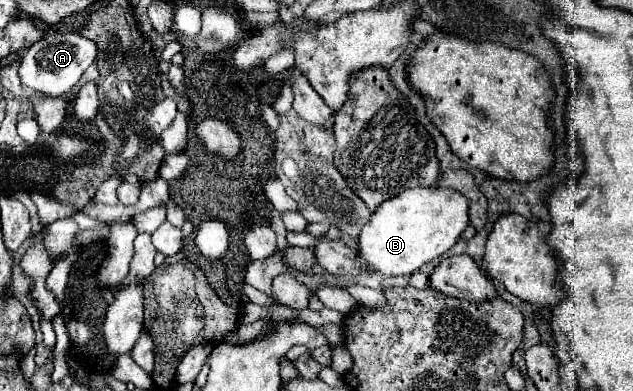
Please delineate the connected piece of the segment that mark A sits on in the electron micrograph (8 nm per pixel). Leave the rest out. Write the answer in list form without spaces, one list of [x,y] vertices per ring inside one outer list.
[[[53,32],[41,42],[27,48],[19,64],[19,80],[23,86],[29,86],[41,94],[61,96],[67,94],[79,82],[83,72],[95,62],[95,56],[97,48],[89,38],[71,32]]]

